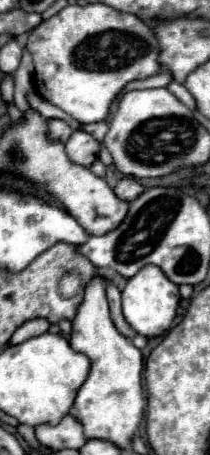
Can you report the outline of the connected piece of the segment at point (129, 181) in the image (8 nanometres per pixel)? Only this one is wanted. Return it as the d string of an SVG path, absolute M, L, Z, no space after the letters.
M124 177L124 179L114 187L116 197L122 199L122 201L128 201L128 203L134 201L142 191L144 191L144 187L142 187L136 179L132 179L132 177Z

